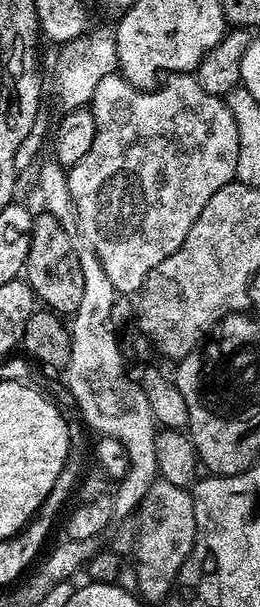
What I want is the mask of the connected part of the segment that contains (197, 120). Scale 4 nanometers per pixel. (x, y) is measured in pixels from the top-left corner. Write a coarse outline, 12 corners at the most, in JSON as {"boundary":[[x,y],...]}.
{"boundary":[[106,75],[67,174],[116,294],[236,180],[237,123],[191,75]]}

